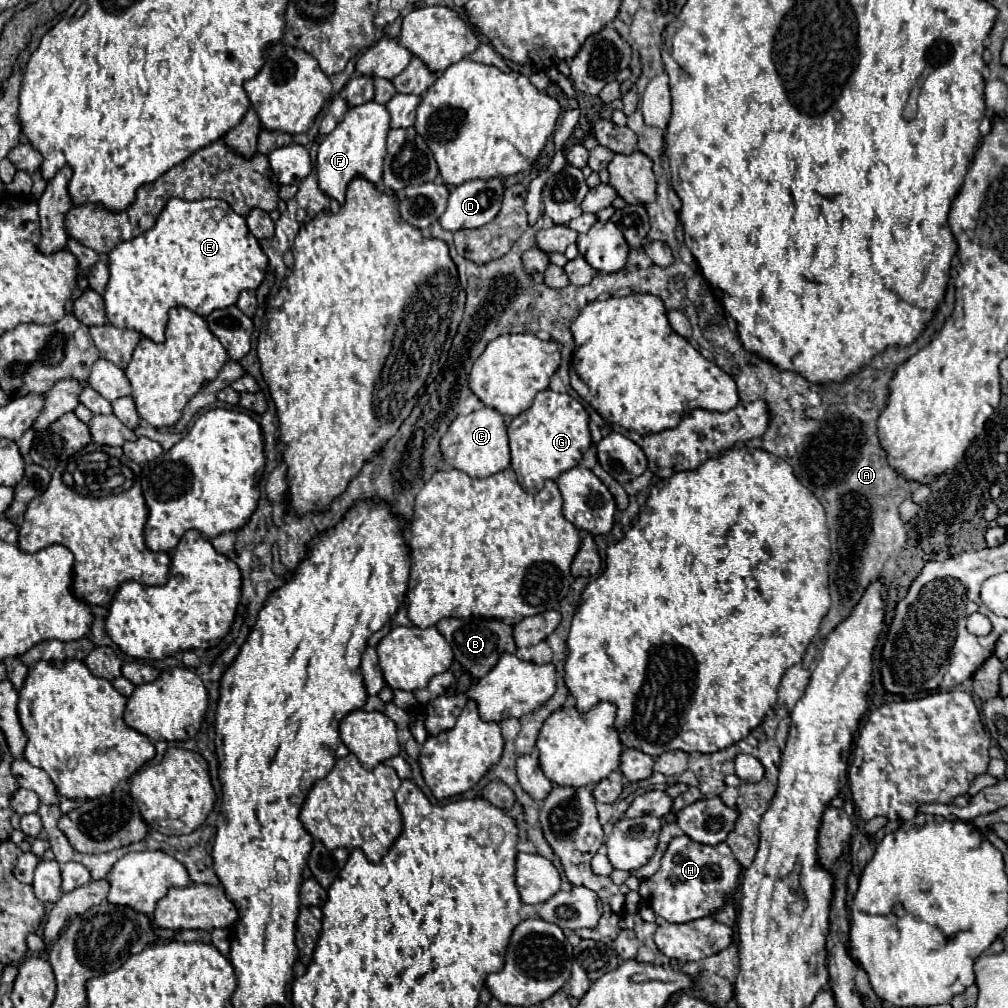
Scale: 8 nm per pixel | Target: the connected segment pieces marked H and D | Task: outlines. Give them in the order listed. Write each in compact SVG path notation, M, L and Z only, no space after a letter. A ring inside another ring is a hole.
M683 835L671 839L659 871L641 881L639 895L659 917L667 919L669 923L689 923L717 911L725 903L727 895L735 891L739 873L741 865L733 857L727 843L703 845Z
M477 179L453 187L447 209L439 217L441 227L453 233L459 229L477 229L487 225L499 213L503 191L505 187L501 179Z

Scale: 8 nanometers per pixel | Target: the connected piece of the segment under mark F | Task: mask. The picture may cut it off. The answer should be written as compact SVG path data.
M369 101L359 107L351 107L343 121L321 141L319 153L317 153L317 179L319 189L339 201L343 205L345 201L345 189L355 177L363 177L373 185L379 185L381 181L381 169L383 169L383 157L385 157L385 137L389 131L389 113L383 105Z

